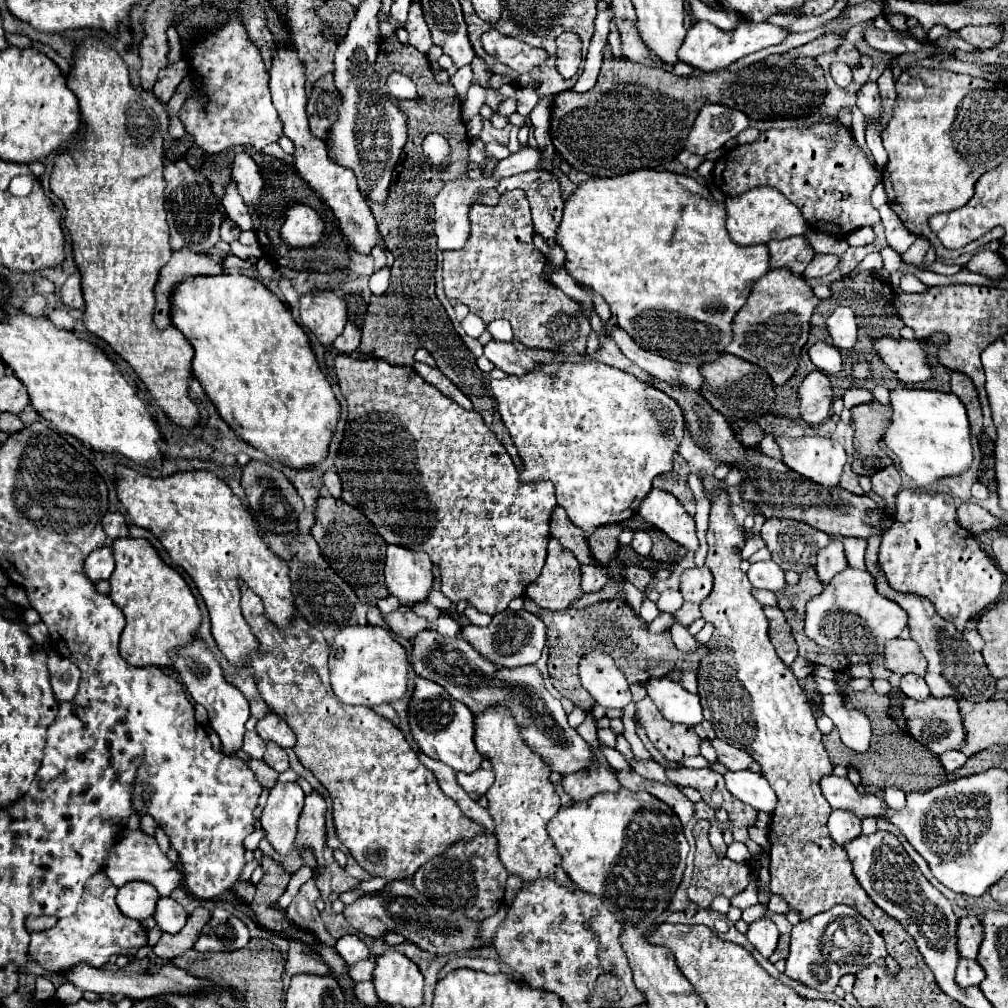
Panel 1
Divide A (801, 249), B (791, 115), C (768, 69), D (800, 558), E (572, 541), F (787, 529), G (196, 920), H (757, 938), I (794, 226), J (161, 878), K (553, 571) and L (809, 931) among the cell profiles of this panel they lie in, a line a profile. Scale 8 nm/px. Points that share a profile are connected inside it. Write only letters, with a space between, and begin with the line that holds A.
A
B C
D F
E
G
H
I
J
K
L

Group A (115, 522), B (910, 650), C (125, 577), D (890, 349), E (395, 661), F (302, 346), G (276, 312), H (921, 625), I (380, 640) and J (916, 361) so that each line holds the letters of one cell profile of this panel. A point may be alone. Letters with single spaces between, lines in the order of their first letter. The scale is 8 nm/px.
A
B
C
D J
E I
F G
H

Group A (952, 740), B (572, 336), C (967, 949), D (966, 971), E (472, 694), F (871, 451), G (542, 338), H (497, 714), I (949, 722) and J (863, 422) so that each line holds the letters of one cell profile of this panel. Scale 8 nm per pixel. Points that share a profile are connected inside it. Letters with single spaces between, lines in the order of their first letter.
A I
B G
C
D
E
F J
H

